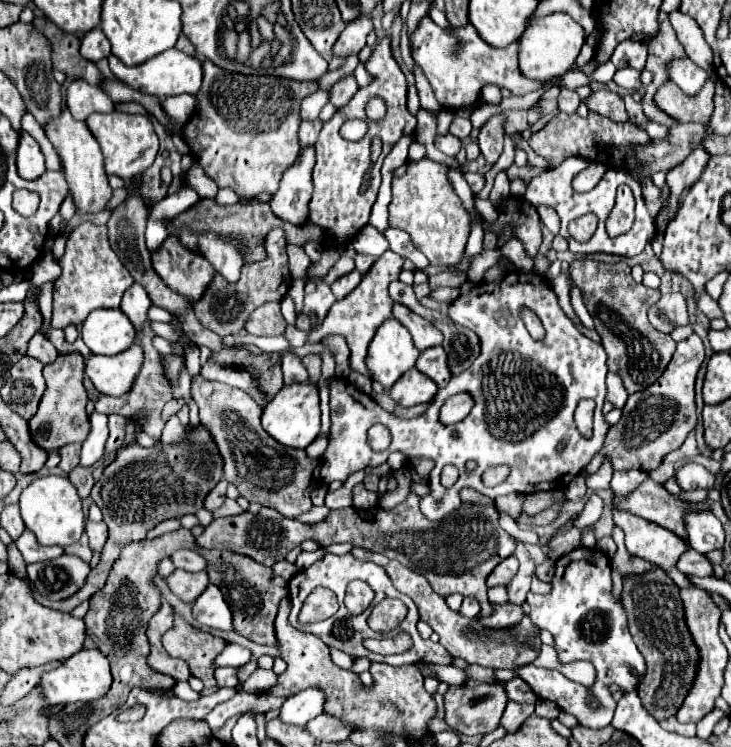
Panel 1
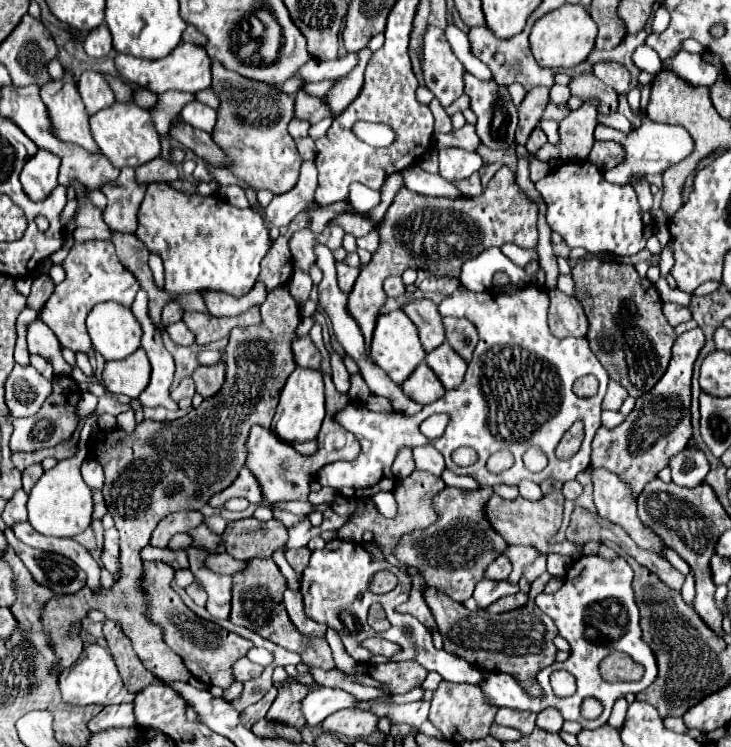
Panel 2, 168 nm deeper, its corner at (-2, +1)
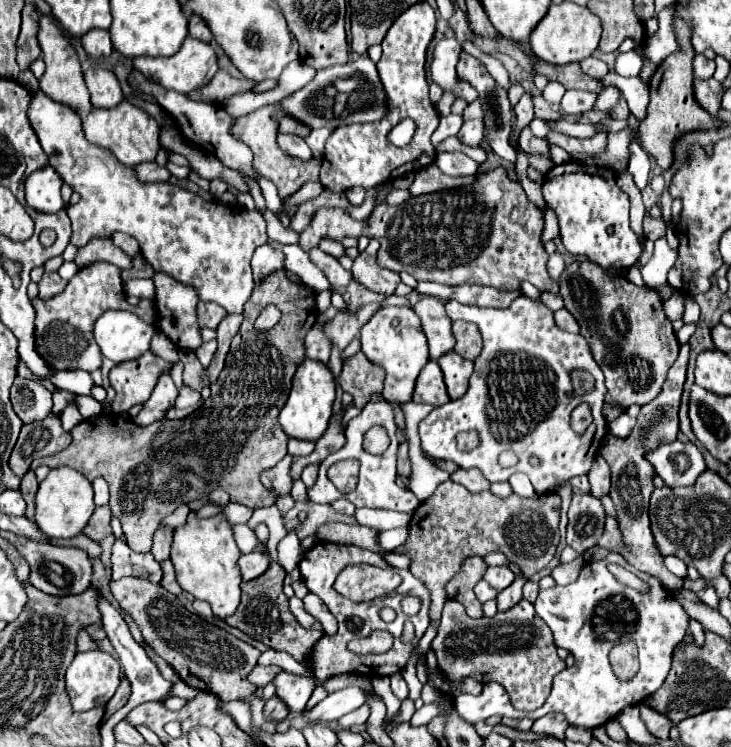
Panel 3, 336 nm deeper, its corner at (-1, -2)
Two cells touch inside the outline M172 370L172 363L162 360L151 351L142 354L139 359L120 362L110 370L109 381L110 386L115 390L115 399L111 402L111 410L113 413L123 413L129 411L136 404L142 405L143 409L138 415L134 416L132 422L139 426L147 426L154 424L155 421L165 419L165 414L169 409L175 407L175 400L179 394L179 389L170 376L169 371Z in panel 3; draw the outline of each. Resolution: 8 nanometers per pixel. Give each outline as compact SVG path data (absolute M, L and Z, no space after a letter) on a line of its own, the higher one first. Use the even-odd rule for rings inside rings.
M151 351L142 354L139 359L120 362L110 370L109 381L110 386L115 390L115 399L111 402L111 410L113 413L123 413L129 411L136 404L143 405L150 398L155 385L157 385L160 376L172 370L172 363L162 360Z
M169 372L163 373L150 398L142 405L143 409L131 418L132 422L145 427L154 424L155 421L164 420L166 412L175 407L177 394L179 394L179 389L176 388L172 376Z

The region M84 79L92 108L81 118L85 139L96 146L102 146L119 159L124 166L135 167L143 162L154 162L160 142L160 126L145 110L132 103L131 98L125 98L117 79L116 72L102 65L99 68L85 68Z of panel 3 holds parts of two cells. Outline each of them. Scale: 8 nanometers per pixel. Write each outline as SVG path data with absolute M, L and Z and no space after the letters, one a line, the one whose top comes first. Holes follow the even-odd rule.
M102 65L85 68L84 79L94 108L114 108L125 98L116 72Z
M124 98L114 108L90 108L81 118L85 139L96 146L102 146L119 159L124 166L135 167L143 162L154 162L160 142L160 126L145 110L132 103L131 98Z

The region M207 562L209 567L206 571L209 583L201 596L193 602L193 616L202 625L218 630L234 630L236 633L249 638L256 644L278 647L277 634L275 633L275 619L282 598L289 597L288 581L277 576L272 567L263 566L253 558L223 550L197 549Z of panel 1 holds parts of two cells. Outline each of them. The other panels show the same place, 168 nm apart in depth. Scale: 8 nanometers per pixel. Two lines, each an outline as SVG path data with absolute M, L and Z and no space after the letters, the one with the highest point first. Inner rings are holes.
M197 549L207 562L209 583L222 591L233 617L233 630L256 644L278 647L275 619L282 598L289 597L288 581L277 576L272 567L263 566L253 558L223 550Z
M208 583L203 594L192 604L193 616L202 625L224 631L233 630L232 612L215 584Z

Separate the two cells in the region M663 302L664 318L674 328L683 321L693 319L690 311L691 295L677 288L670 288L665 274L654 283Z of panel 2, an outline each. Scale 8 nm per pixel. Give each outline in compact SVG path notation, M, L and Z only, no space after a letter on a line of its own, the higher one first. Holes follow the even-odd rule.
M663 274L660 279L658 279L654 283L655 287L657 288L657 291L660 295L660 298L662 299L662 302L664 303L676 303L677 305L682 305L684 307L690 308L690 301L691 295L684 291L681 291L677 288L670 288L667 282L667 278L665 274Z
M663 303L662 312L664 318L671 324L674 328L683 321L690 321L693 319L690 308L684 307L682 305L677 305L676 303Z

